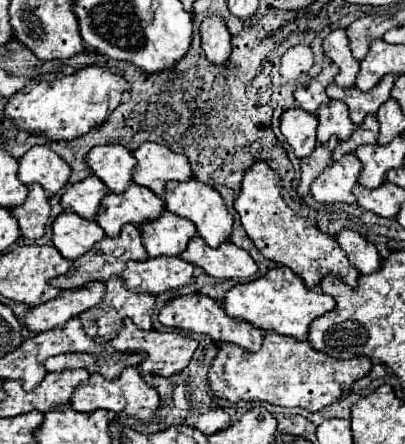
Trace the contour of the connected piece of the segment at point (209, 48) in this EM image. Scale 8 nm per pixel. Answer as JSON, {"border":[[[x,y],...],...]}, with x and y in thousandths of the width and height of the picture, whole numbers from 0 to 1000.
{"border":[[[511,36],[496,50],[496,108],[526,144],[556,144],[570,122],[570,77],[546,36]]]}

